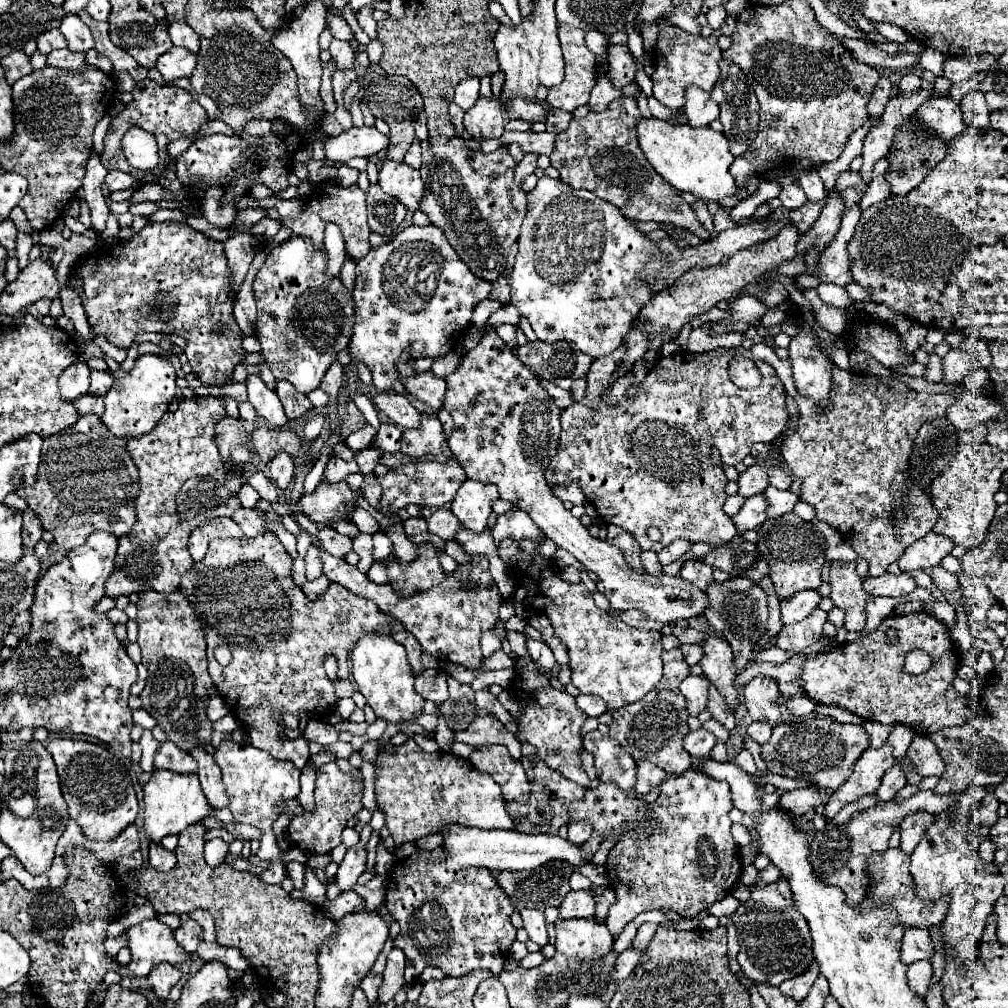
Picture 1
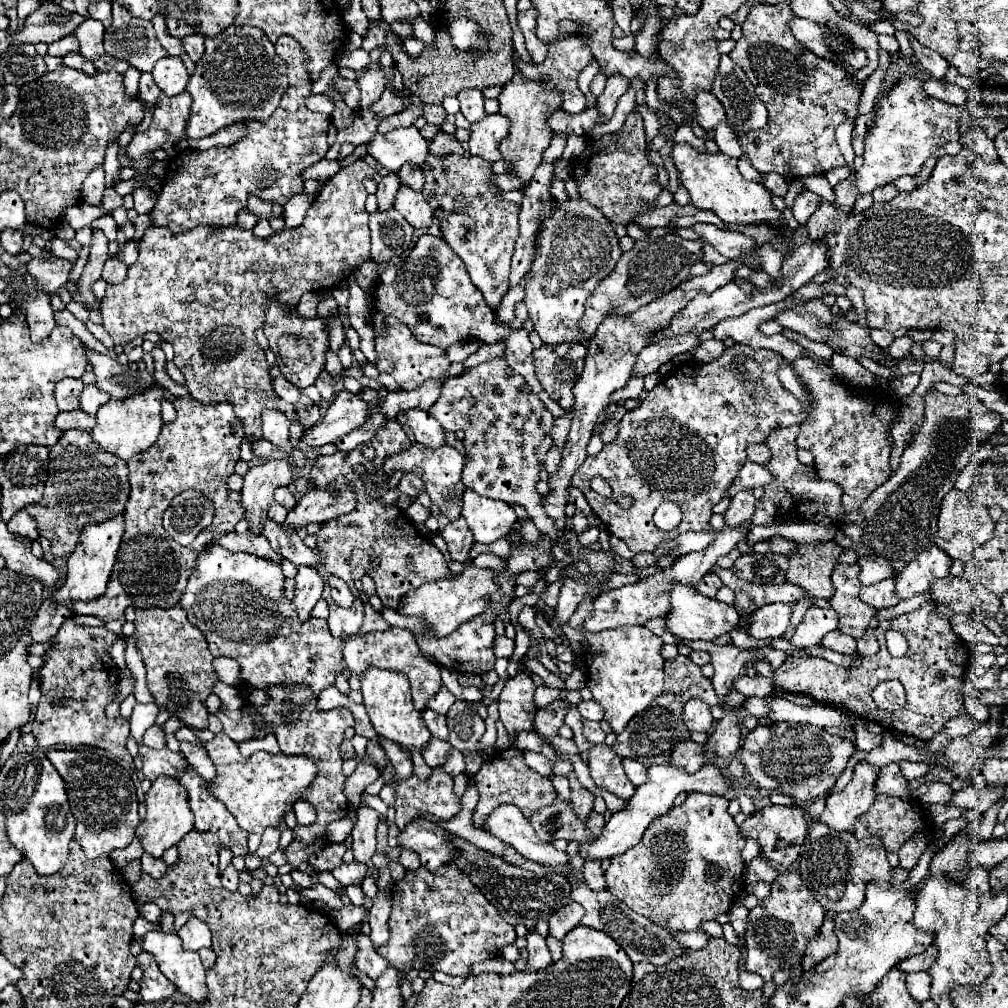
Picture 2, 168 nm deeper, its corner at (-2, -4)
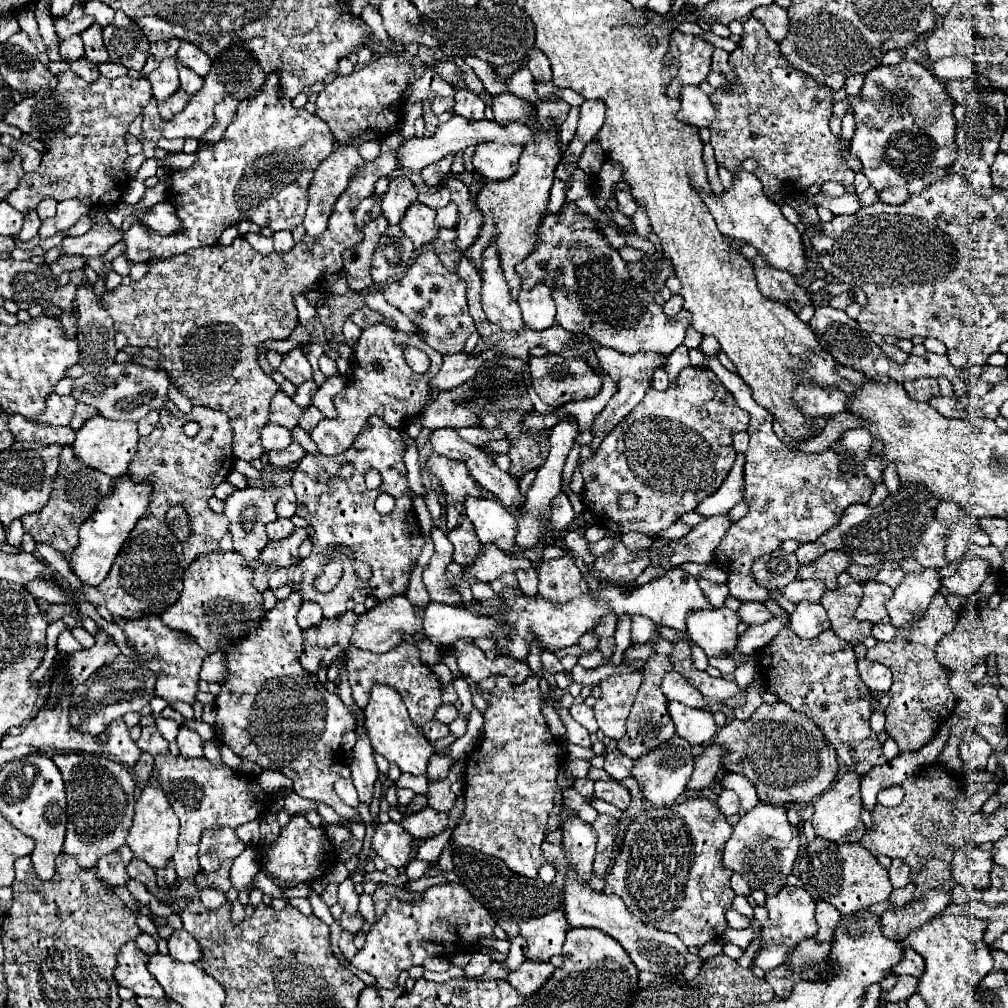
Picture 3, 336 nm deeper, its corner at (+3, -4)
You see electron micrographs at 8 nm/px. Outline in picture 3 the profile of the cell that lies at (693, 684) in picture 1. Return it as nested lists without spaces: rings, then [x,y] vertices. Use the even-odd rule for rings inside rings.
[[[668,702],[668,712],[676,726],[676,734],[690,744],[708,744],[718,732],[718,726],[708,710],[696,710],[680,702]]]

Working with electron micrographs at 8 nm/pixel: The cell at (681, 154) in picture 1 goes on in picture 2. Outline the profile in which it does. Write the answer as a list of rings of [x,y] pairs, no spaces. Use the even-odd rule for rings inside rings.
[[[675,144],[671,154],[679,180],[689,190],[691,202],[697,208],[715,212],[725,224],[771,224],[773,228],[787,228],[783,214],[771,202],[771,192],[761,182],[745,180],[737,168],[737,158],[709,152],[699,154],[689,144]]]

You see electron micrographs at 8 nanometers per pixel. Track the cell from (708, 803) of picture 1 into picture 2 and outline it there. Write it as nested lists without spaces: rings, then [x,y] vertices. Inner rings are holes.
[[[691,792],[679,808],[671,808],[671,812],[657,816],[639,844],[611,858],[611,866],[605,872],[607,890],[615,892],[615,896],[619,896],[619,900],[623,900],[631,910],[645,914],[655,924],[673,932],[699,930],[703,922],[729,912],[735,896],[745,888],[745,864],[741,860],[745,840],[739,836],[739,826],[733,822],[727,806],[729,800],[723,796]]]

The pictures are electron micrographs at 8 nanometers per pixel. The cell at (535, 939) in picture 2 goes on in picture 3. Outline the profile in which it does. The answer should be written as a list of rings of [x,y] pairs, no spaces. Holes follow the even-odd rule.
[[[524,960],[524,962],[520,964],[520,968],[508,976],[508,982],[510,982],[518,992],[522,992],[522,994],[526,996],[526,994],[534,994],[534,992],[546,982],[546,978],[548,978],[552,972],[554,972],[554,966],[552,966],[550,962]]]

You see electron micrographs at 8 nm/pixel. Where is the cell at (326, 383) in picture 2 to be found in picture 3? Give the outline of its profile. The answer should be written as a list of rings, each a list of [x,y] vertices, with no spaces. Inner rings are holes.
[[[306,380],[304,384],[298,386],[298,392],[296,392],[296,396],[294,396],[294,402],[296,402],[298,406],[306,408],[306,406],[310,404],[312,396],[316,394],[316,390],[318,390],[318,384],[316,384],[314,380]]]

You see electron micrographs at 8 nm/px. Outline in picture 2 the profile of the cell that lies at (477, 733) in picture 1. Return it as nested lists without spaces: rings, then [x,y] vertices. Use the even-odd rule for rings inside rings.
[[[523,752],[525,754],[525,760],[527,760],[527,764],[533,768],[533,770],[537,770],[541,776],[545,776],[545,778],[549,778],[549,774],[551,774],[551,770],[553,770],[553,764],[543,756],[543,754],[537,754],[537,752]]]

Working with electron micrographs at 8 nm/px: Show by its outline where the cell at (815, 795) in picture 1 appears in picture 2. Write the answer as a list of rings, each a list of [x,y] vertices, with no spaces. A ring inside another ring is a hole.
[[[767,806],[761,808],[757,812],[753,812],[741,826],[739,826],[739,834],[747,840],[755,840],[761,848],[761,854],[771,860],[777,862],[781,866],[789,866],[795,862],[795,858],[799,856],[797,848],[803,844],[805,836],[807,836],[807,824],[805,824],[805,816],[801,808],[787,808],[787,806]]]

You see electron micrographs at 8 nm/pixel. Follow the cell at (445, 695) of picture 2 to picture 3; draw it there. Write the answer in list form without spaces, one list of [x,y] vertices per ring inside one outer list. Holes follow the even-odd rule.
[[[442,704],[442,706],[436,708],[434,718],[440,720],[440,722],[444,722],[444,724],[450,724],[456,718],[456,714],[458,714],[458,710],[454,708],[454,704]]]

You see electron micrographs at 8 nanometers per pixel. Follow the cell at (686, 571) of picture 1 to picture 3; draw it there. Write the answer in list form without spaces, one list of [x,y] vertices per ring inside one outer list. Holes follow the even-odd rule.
[[[698,580],[700,582],[700,588],[704,592],[704,596],[710,600],[710,604],[714,608],[720,608],[724,604],[724,598],[728,596],[728,586],[726,584],[716,584],[716,582],[710,582],[710,580]]]

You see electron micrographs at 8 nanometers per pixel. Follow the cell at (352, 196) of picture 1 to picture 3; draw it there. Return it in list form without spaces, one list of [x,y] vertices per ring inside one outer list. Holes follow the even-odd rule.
[[[394,134],[394,136],[384,138],[384,140],[382,140],[382,152],[380,152],[380,156],[378,156],[374,162],[364,162],[360,168],[354,170],[354,174],[352,174],[352,178],[350,178],[346,190],[344,190],[344,192],[340,194],[340,198],[336,200],[334,212],[332,212],[330,218],[328,218],[328,228],[326,228],[320,236],[314,238],[314,236],[308,236],[308,234],[306,234],[304,240],[296,242],[292,250],[280,252],[280,254],[278,254],[278,252],[272,252],[272,254],[268,254],[268,256],[262,256],[260,252],[256,252],[244,238],[236,238],[236,240],[234,240],[232,244],[228,244],[228,246],[212,244],[210,248],[196,248],[194,252],[186,252],[186,254],[182,254],[182,256],[172,256],[172,258],[166,258],[166,260],[148,260],[148,262],[146,262],[146,264],[148,264],[148,272],[146,272],[140,280],[130,282],[130,284],[120,284],[120,286],[116,286],[114,290],[106,290],[106,292],[104,292],[102,304],[106,306],[108,314],[110,314],[112,320],[114,320],[114,330],[116,330],[116,332],[122,332],[122,334],[128,338],[128,344],[130,344],[130,346],[136,346],[136,348],[142,348],[142,346],[158,348],[158,350],[160,350],[160,358],[166,360],[166,362],[162,362],[162,368],[168,370],[168,374],[172,376],[172,384],[174,384],[194,406],[208,406],[208,408],[216,408],[216,410],[226,412],[228,422],[230,422],[232,432],[234,432],[232,450],[234,450],[234,456],[236,456],[236,458],[242,458],[242,460],[248,460],[248,462],[250,462],[250,460],[262,456],[264,448],[262,448],[262,444],[260,444],[260,430],[262,430],[264,424],[268,422],[268,404],[270,404],[272,396],[278,392],[278,384],[276,384],[266,372],[262,372],[262,368],[258,366],[258,346],[262,346],[268,338],[280,338],[280,340],[290,338],[292,330],[298,326],[294,298],[296,298],[298,294],[304,294],[308,288],[322,284],[326,276],[342,272],[342,268],[344,268],[342,252],[348,250],[348,248],[352,248],[352,246],[356,246],[356,244],[364,238],[364,232],[358,230],[356,220],[354,220],[356,208],[358,208],[358,204],[360,204],[364,198],[368,198],[370,194],[374,194],[374,184],[376,184],[378,178],[388,176],[390,172],[394,172],[394,170],[398,168],[398,166],[396,166],[396,160],[394,160],[394,150],[396,150],[398,144],[402,144],[402,140],[404,140],[404,138],[402,138],[400,134]]]

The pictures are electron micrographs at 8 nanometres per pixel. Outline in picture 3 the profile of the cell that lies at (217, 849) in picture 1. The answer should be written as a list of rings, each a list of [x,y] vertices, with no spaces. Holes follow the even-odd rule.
[[[206,886],[206,888],[200,892],[200,898],[202,898],[202,904],[206,904],[206,908],[220,908],[222,902],[226,902],[226,894],[220,892],[220,890],[214,888],[214,886]]]

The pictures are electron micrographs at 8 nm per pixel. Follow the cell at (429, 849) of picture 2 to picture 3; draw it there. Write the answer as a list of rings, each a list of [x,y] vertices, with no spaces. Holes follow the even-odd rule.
[[[398,822],[378,824],[372,838],[372,848],[380,858],[384,858],[386,864],[402,868],[414,856],[414,838]]]

